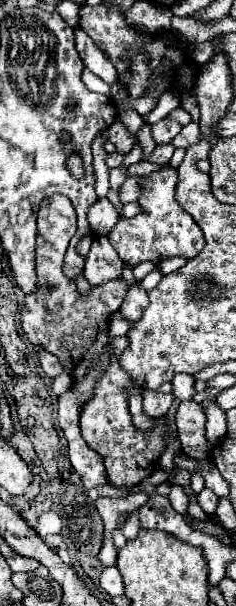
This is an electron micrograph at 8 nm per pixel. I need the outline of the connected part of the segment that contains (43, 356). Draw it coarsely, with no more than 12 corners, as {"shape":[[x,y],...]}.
{"shape":[[49,351],[39,353],[39,361],[47,377],[63,373],[57,355]]}

